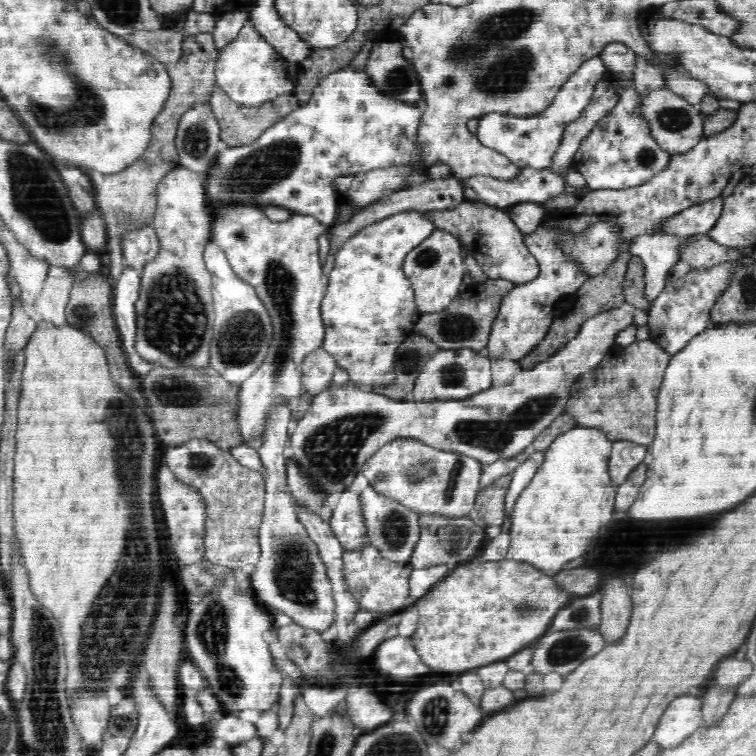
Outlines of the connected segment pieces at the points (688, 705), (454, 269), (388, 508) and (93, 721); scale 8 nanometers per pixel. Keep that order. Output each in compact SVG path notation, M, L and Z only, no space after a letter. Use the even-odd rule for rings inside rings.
M690 694L670 702L656 728L654 742L662 748L678 746L682 738L688 738L690 734L694 734L694 730L698 730L700 724L703 724L702 707L703 699L694 698Z
M435 229L428 238L406 254L402 269L411 282L415 292L415 304L421 313L432 314L434 311L444 310L462 291L466 279L462 250L458 237Z
M370 483L359 494L359 508L366 524L368 542L381 551L382 558L408 563L419 538L419 515L390 495L382 494Z
M84 692L70 704L70 712L84 747L93 754L101 748L107 736L107 723L110 718L110 702L102 692Z

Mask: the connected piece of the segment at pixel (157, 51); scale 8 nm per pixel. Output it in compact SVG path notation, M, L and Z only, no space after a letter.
M173 28L150 30L150 32L140 30L125 39L130 46L146 52L165 65L177 63L182 56L184 36L182 32Z

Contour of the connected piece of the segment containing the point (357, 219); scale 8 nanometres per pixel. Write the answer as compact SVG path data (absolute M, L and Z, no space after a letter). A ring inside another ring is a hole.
M455 176L439 178L438 180L428 181L425 185L414 186L413 189L400 189L388 195L384 199L380 199L374 204L368 205L352 216L348 222L344 224L333 225L329 228L330 232L330 247L327 250L325 261L322 263L322 276L328 279L329 274L333 270L334 263L336 262L337 250L349 240L353 234L356 234L363 226L376 222L377 220L398 214L402 211L407 212L424 212L434 210L448 210L452 207L458 207L460 203L465 202L464 186Z

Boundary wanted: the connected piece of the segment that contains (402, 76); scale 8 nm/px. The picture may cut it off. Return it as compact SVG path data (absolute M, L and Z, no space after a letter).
M379 40L371 50L364 72L381 96L417 105L423 100L420 79L411 61L402 55L402 49L400 41Z

